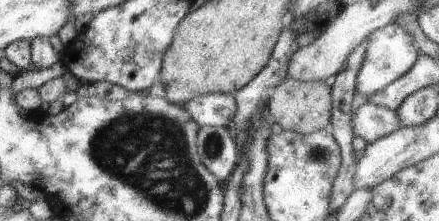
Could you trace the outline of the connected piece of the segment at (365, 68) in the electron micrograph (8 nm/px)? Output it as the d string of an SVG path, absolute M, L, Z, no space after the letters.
M389 23L388 25L375 29L366 36L365 40L366 49L354 82L354 92L360 94L363 99L375 94L391 81L405 74L420 54L412 36L407 34L396 23Z

